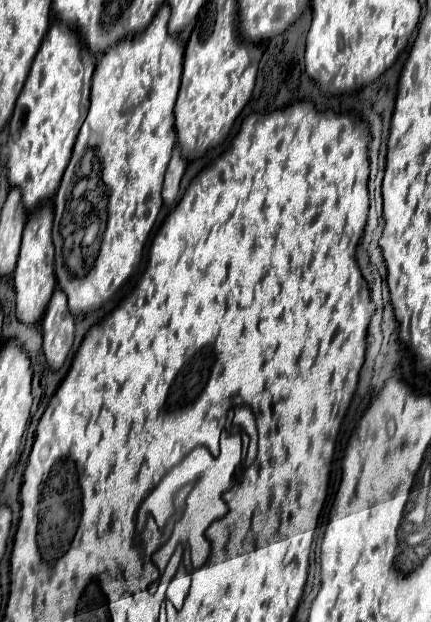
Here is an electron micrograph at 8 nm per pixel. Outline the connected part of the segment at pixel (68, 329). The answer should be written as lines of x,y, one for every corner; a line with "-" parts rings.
56,287
42,319
42,335
46,361
54,371
58,371
64,365
74,343
74,317
68,311
66,293
60,287

